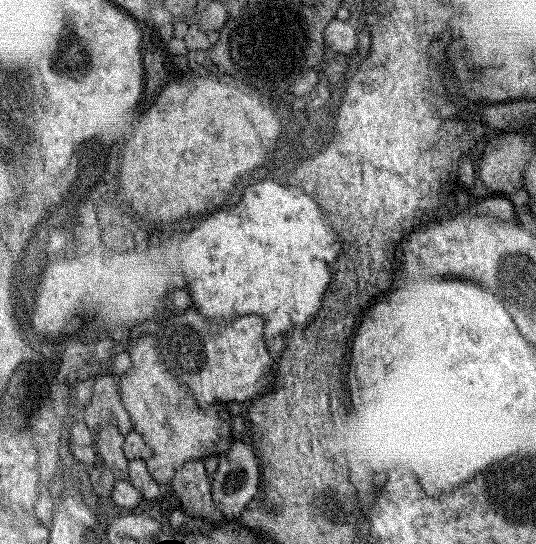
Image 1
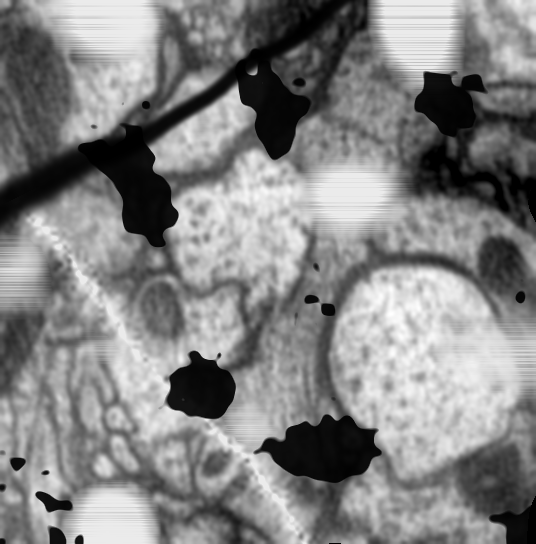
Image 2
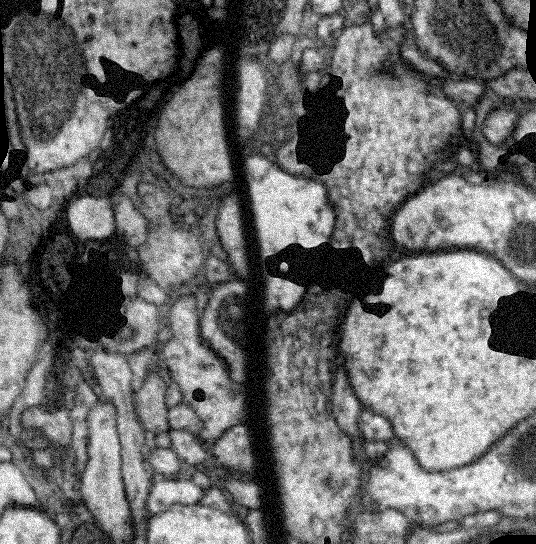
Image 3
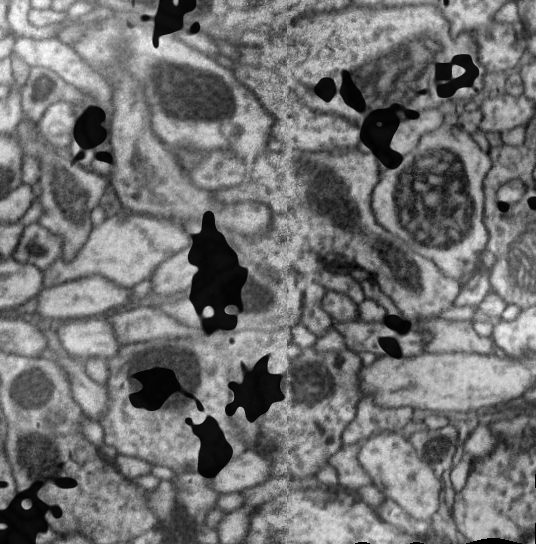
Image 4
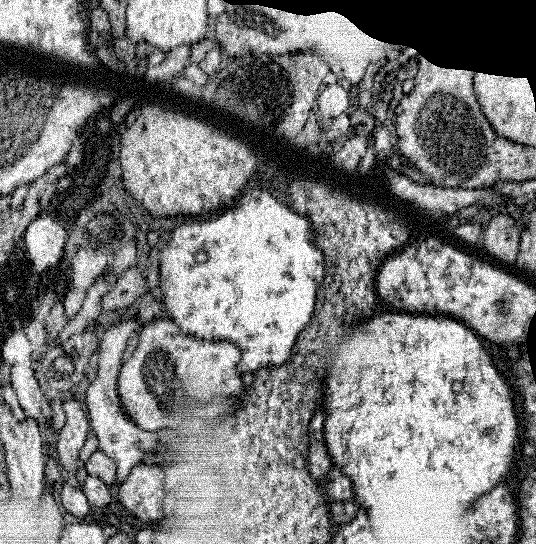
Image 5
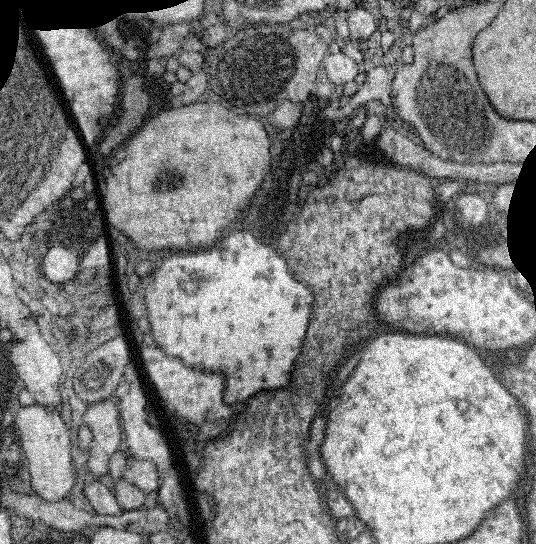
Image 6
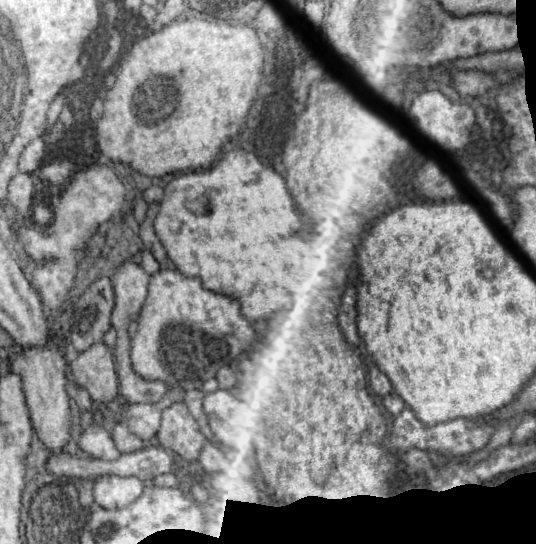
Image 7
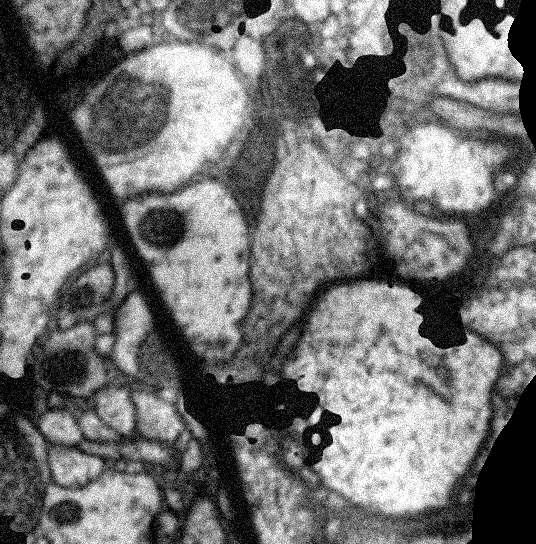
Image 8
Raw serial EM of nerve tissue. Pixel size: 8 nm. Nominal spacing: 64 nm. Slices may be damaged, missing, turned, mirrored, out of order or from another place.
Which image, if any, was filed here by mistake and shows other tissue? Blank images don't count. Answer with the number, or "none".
4

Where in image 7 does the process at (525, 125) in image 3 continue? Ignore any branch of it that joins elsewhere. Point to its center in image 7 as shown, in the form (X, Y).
(470, 83)

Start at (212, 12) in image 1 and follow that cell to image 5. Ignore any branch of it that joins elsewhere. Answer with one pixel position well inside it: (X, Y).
(213, 60)

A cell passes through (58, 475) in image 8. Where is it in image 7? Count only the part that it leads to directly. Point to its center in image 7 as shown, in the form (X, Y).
(111, 493)

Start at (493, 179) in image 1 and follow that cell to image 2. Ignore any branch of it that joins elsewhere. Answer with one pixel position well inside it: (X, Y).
(484, 146)

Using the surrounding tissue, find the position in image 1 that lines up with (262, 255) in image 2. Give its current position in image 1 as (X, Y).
(281, 287)

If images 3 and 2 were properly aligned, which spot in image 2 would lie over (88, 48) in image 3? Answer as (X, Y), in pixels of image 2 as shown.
(74, 65)

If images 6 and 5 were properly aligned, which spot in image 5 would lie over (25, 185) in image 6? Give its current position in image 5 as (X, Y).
(20, 148)

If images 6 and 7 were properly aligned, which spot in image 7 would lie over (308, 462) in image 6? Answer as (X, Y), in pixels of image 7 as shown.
(348, 340)

